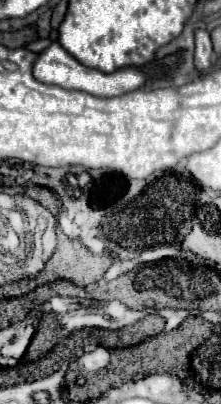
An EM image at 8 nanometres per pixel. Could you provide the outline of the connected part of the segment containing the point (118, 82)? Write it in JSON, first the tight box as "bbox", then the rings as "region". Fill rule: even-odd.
{"bbox":[33,43,179,97],"region":[[[51,43],[47,49],[43,49],[37,55],[37,59],[33,63],[33,77],[41,83],[59,85],[63,89],[79,89],[79,91],[87,91],[97,97],[109,97],[109,95],[123,95],[125,91],[137,91],[151,81],[169,79],[171,71],[177,67],[177,63],[179,63],[179,53],[171,53],[171,55],[165,55],[163,59],[155,59],[151,63],[151,67],[147,67],[145,71],[141,71],[141,67],[123,67],[113,73],[103,73],[103,71],[91,69],[91,67],[85,67],[83,63],[77,63],[77,59],[73,59],[73,55],[69,55],[59,43]]]}

